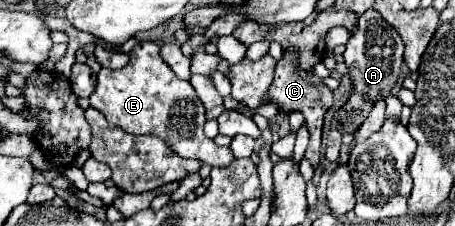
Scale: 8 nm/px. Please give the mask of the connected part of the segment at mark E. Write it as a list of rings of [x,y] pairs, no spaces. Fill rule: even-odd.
[[[143,42],[129,54],[129,64],[121,70],[101,68],[97,74],[97,86],[89,96],[93,108],[97,108],[111,124],[129,134],[151,134],[161,138],[183,158],[195,158],[211,168],[229,168],[235,156],[229,146],[217,146],[203,134],[205,108],[197,92],[189,82],[179,80],[169,64],[159,56],[161,46],[155,42]]]

